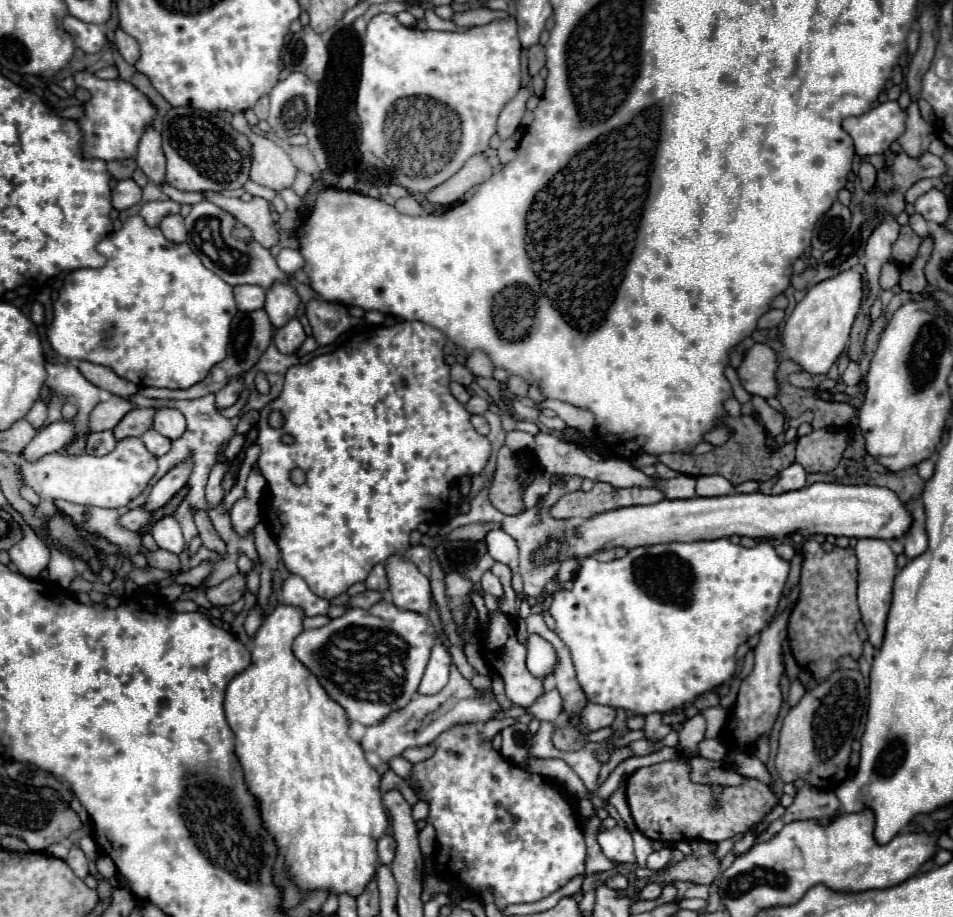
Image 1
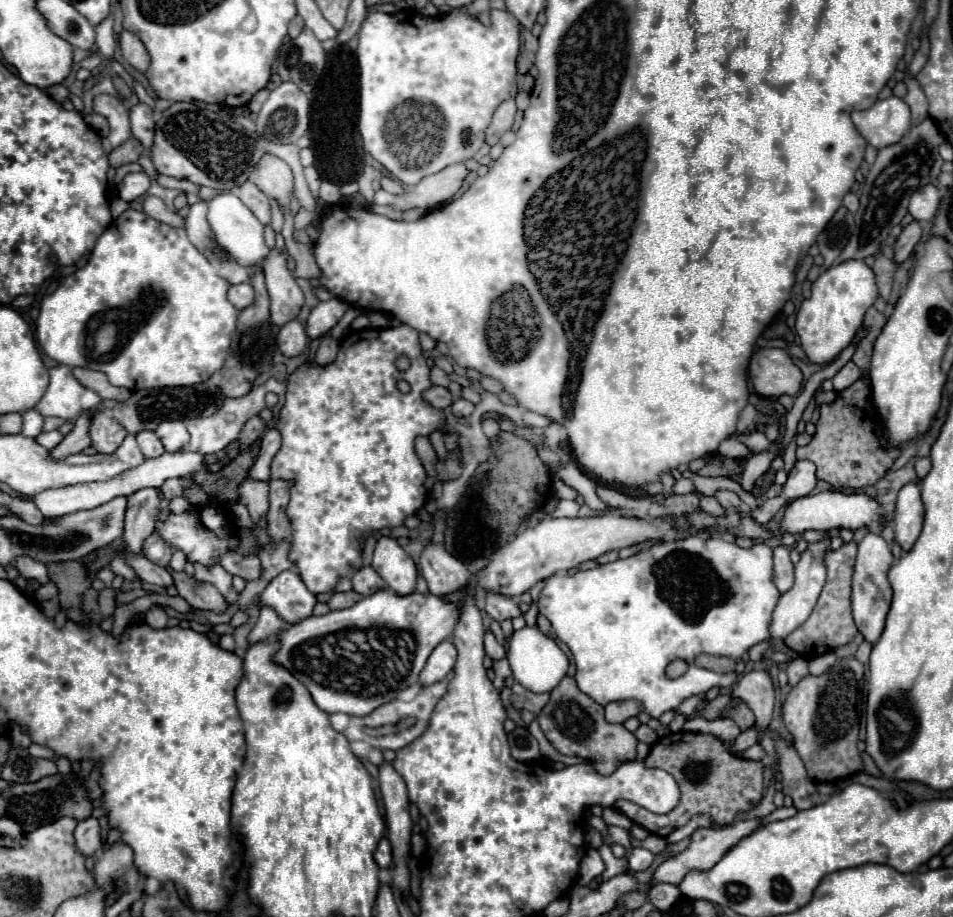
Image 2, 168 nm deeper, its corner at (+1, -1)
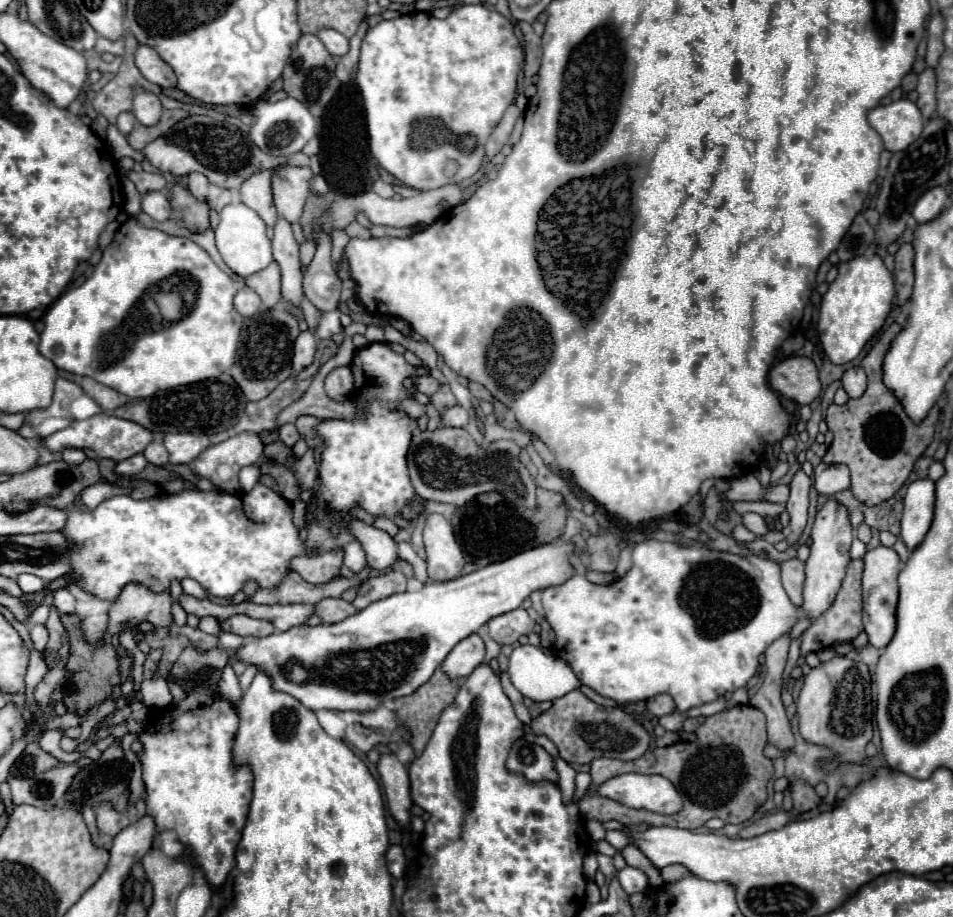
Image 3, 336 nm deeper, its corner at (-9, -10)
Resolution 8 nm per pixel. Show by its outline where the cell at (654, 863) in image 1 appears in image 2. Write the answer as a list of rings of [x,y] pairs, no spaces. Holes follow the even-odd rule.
[[[633,848],[631,856],[627,858],[627,868],[629,872],[641,872],[641,870],[647,870],[653,862],[653,852],[645,850],[645,848]]]

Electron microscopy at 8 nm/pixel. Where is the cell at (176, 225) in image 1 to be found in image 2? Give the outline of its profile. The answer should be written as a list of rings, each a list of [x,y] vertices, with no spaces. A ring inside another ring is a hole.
[[[145,196],[143,200],[143,212],[149,214],[151,218],[159,220],[159,222],[165,222],[169,226],[183,226],[183,218],[177,214],[177,212],[171,212],[165,202],[157,196]]]

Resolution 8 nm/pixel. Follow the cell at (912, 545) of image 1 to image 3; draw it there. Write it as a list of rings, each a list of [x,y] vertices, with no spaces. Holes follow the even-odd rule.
[[[929,479],[913,481],[907,487],[903,499],[903,517],[901,517],[901,539],[909,551],[917,549],[925,539],[931,521],[933,521],[933,503],[935,503],[935,483]]]

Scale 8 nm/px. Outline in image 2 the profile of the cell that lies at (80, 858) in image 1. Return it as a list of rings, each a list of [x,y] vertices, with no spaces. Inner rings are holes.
[[[89,816],[85,820],[81,820],[77,824],[77,830],[75,830],[75,842],[77,842],[77,848],[85,854],[85,856],[91,856],[99,846],[101,846],[101,826],[99,826],[99,820]]]

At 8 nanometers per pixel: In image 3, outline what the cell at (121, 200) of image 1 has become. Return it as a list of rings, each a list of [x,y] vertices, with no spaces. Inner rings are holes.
[[[129,171],[127,177],[135,183],[135,187],[137,187],[137,191],[141,195],[145,195],[149,191],[163,191],[165,185],[167,185],[167,181],[161,175],[155,175],[155,173],[145,173],[145,171],[135,173],[135,171]]]

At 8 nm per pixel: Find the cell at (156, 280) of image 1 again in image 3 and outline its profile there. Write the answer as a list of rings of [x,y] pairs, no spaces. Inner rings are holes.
[[[131,217],[119,227],[115,239],[103,251],[103,257],[95,265],[93,275],[81,287],[65,291],[49,307],[45,315],[45,329],[41,333],[39,351],[43,357],[51,359],[57,369],[75,375],[87,375],[131,399],[145,399],[155,395],[155,391],[167,391],[181,385],[199,383],[205,379],[217,379],[219,375],[229,371],[231,365],[235,363],[241,339],[243,315],[239,315],[233,307],[233,297],[237,289],[239,283],[235,283],[227,273],[223,273],[203,247],[199,247],[191,239],[171,237],[159,229],[145,227]],[[175,273],[189,273],[197,281],[195,305],[191,309],[191,315],[159,331],[131,327],[131,323],[127,323],[127,313],[141,299],[145,289]]]

